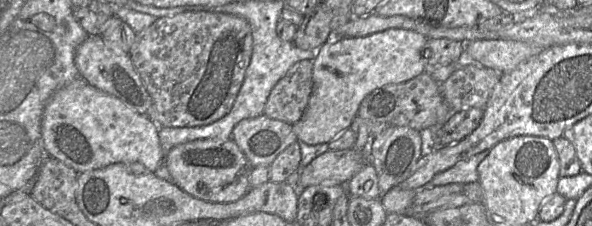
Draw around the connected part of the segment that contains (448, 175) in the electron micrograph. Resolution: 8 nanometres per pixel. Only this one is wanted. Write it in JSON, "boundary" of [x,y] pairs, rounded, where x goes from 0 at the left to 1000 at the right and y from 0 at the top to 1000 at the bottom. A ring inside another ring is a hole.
{"boundary":[[[816,668],[787,708],[772,717],[762,743],[736,770],[716,832],[733,832],[765,810],[799,810],[807,805],[806,743],[809,726],[824,690],[826,668]]]}

